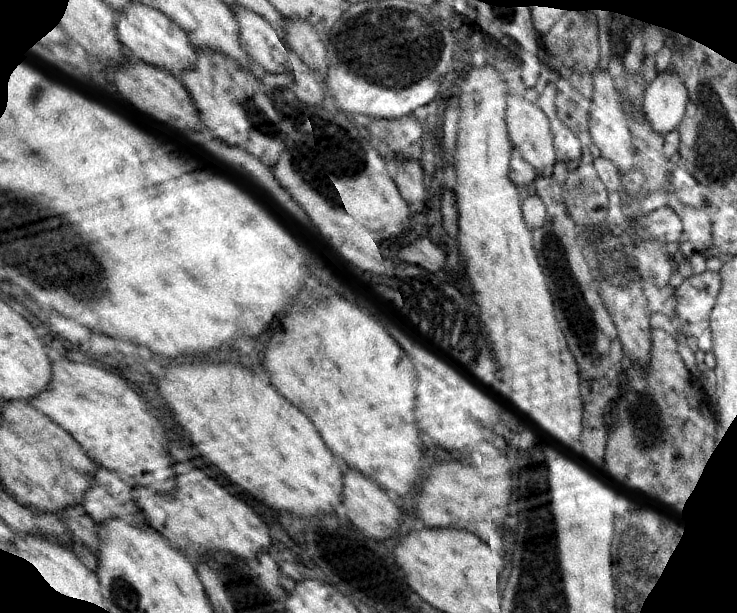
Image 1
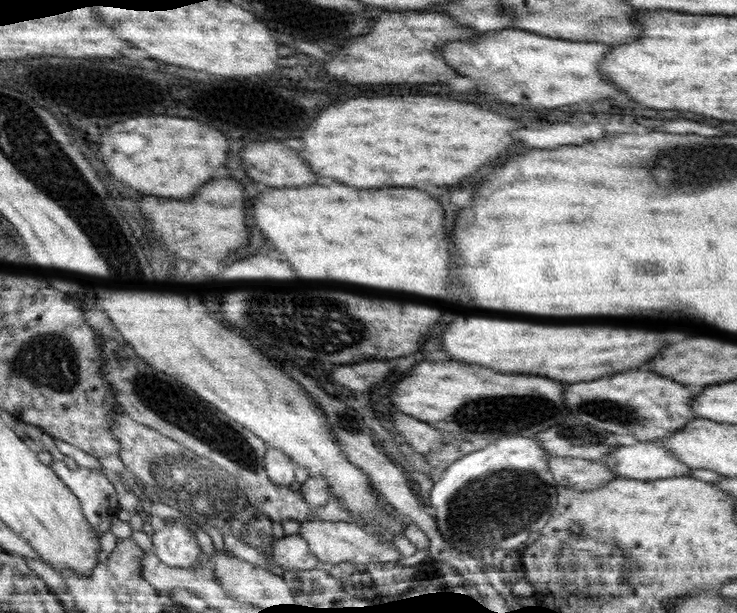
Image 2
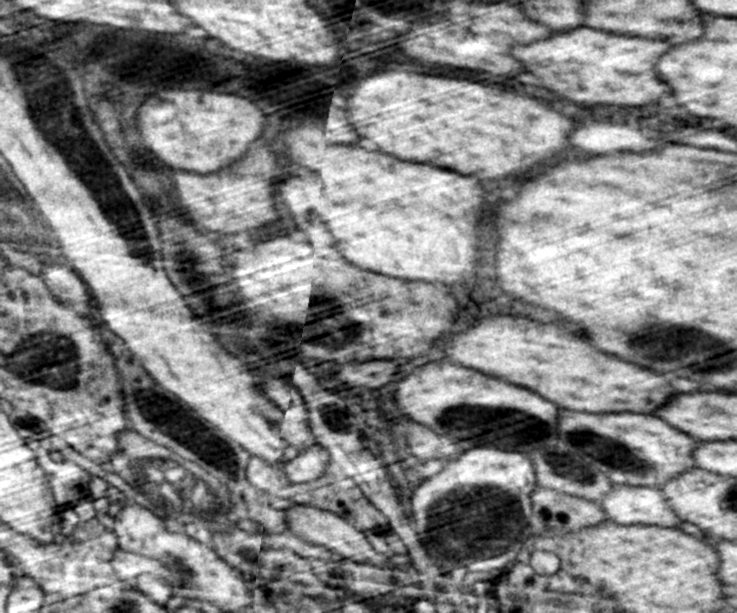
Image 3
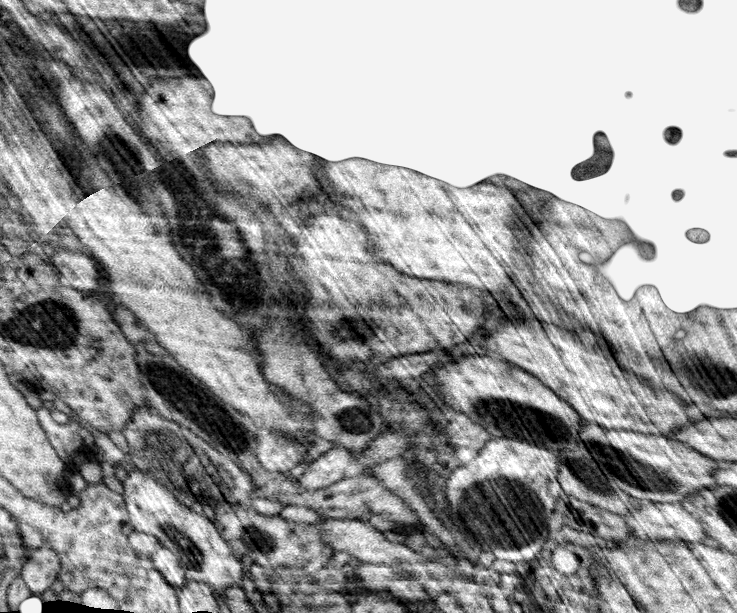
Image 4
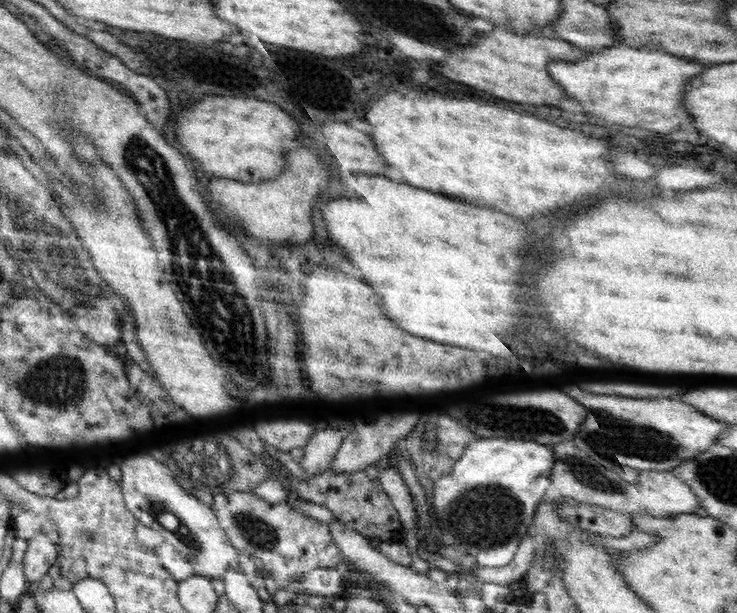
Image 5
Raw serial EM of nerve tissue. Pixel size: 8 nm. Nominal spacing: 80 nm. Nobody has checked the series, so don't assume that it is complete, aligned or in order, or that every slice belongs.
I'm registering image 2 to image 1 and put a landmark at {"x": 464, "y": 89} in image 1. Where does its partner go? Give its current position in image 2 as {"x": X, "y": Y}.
{"x": 407, "y": 523}

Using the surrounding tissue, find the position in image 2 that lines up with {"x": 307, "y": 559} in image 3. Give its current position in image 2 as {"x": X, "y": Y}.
{"x": 338, "y": 577}

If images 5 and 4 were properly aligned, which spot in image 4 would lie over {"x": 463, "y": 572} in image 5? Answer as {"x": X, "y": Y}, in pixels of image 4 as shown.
{"x": 487, "y": 562}

